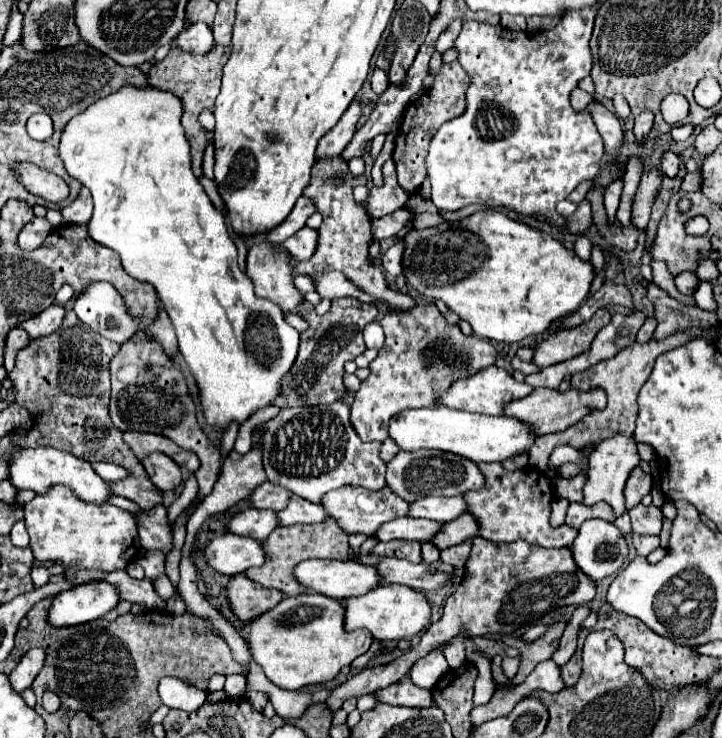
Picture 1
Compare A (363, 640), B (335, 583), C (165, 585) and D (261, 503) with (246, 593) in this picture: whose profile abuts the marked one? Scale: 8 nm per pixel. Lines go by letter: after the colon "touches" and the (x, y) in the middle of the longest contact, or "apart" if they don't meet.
A: touches (262, 612)
B: apart
C: apart
D: apart

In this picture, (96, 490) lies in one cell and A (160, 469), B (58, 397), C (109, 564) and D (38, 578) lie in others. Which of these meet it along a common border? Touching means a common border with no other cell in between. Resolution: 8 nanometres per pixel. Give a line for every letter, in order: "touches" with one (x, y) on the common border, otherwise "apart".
A: apart
B: touches (56, 449)
C: touches (74, 493)
D: apart

